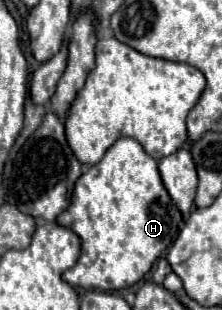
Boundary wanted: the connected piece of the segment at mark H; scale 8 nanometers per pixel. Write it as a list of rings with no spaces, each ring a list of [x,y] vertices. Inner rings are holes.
[[[119,137],[105,153],[105,157],[97,163],[97,165],[91,165],[77,181],[75,181],[75,187],[73,187],[73,193],[71,193],[71,205],[55,219],[59,225],[71,229],[73,233],[79,235],[81,239],[81,257],[77,259],[77,263],[67,269],[63,273],[63,279],[69,283],[69,285],[75,285],[75,287],[85,287],[85,289],[101,289],[101,291],[117,291],[117,289],[125,289],[125,287],[131,287],[135,285],[139,279],[145,277],[145,273],[151,269],[151,265],[159,259],[159,255],[171,247],[173,239],[177,237],[179,233],[179,223],[181,223],[181,213],[177,209],[177,205],[169,199],[169,193],[165,191],[163,183],[161,183],[161,177],[159,177],[159,171],[157,171],[157,161],[145,153],[145,149],[133,139],[133,137]]]

